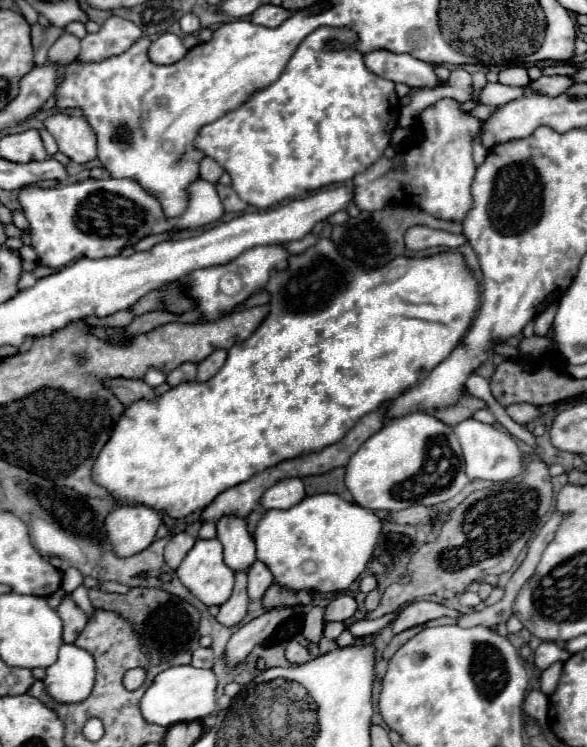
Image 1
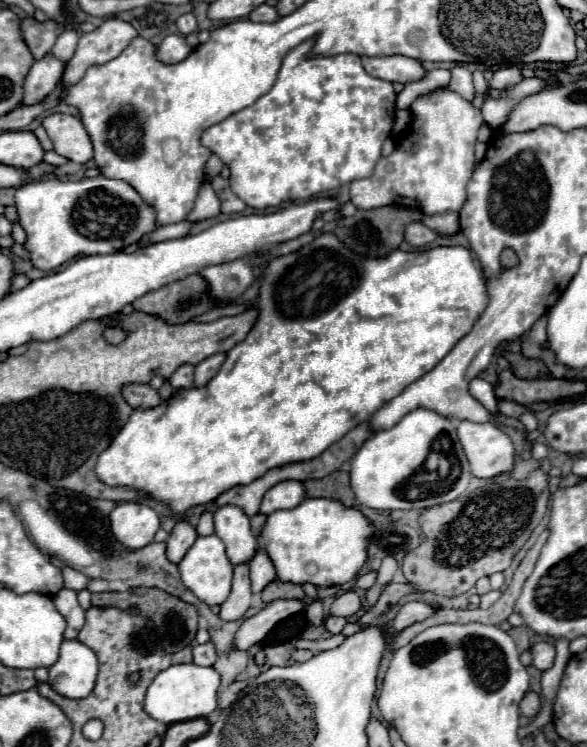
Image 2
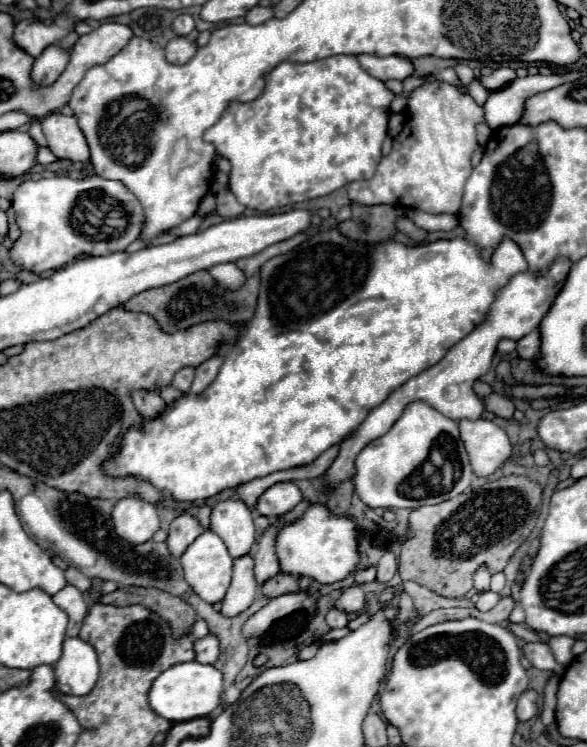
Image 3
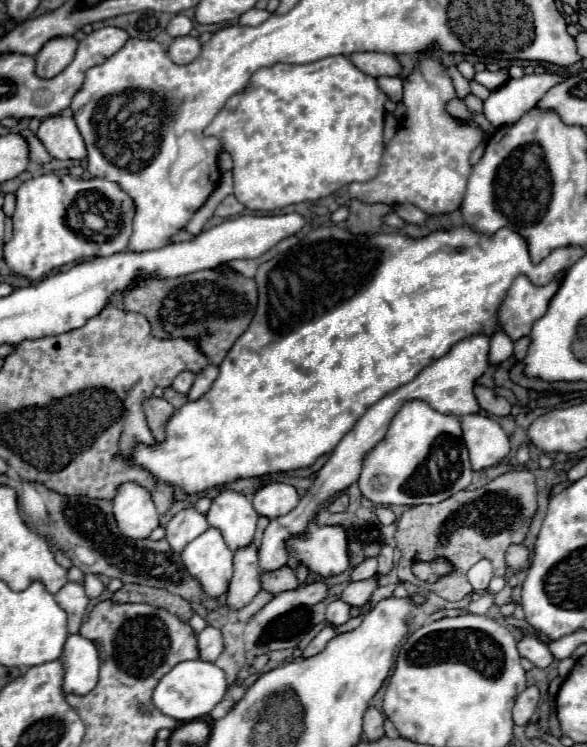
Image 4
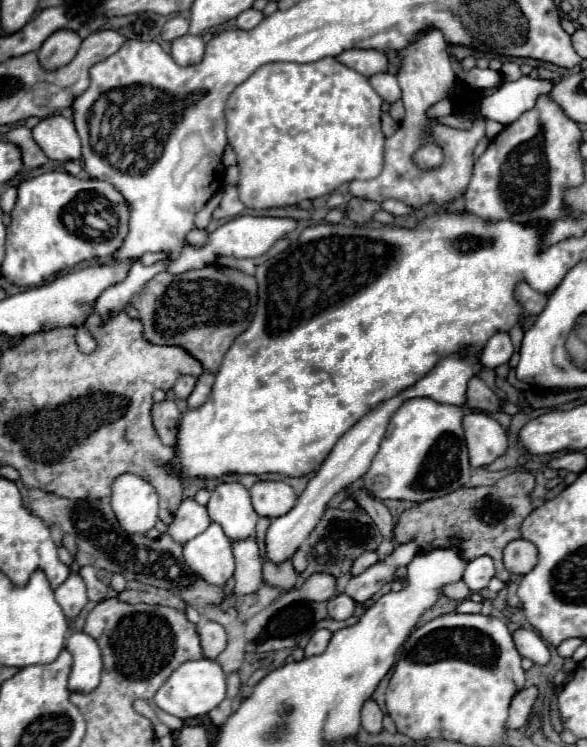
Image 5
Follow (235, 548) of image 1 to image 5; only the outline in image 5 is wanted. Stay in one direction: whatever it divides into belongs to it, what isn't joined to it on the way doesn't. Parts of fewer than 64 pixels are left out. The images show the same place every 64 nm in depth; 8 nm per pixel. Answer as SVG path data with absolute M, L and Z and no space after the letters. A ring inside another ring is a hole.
M218 484L212 490L206 508L212 522L218 522L232 542L244 540L254 534L258 514L250 504L250 492L242 484Z

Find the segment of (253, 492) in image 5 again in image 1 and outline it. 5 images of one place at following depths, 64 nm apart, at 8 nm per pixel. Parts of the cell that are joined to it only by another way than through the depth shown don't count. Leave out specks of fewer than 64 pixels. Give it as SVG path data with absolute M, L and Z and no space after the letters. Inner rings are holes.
M286 478L268 488L262 496L262 508L272 510L272 508L292 508L296 506L302 498L306 496L304 484L300 478Z

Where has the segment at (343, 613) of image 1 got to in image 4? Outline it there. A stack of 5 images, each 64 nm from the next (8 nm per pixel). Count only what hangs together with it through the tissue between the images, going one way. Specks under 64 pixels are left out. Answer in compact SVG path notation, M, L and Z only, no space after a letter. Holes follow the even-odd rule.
M374 574L372 578L350 582L346 586L346 590L342 592L342 600L348 602L350 606L364 606L370 600L372 592L378 588L378 578L380 578L380 574Z

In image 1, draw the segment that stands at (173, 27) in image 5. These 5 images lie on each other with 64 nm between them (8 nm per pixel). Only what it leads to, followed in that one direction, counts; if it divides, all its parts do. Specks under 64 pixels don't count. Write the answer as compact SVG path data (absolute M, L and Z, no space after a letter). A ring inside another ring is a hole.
M184 14L180 18L180 28L182 28L184 34L196 34L196 32L200 32L202 26L200 26L200 22L198 22L198 18L194 14Z

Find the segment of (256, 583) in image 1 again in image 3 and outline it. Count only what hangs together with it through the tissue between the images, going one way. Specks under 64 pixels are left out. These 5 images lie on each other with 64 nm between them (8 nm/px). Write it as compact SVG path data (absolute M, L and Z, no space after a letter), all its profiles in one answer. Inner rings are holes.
M302 500L294 510L290 510L288 514L276 518L262 534L260 542L258 542L258 550L254 554L254 560L256 560L256 568L254 568L254 574L256 574L256 580L258 584L262 584L264 580L276 576L276 572L280 572L280 560L276 556L276 536L278 536L278 530L284 526L284 524L290 524L290 522L296 522L304 512L306 508L310 506L310 502Z

